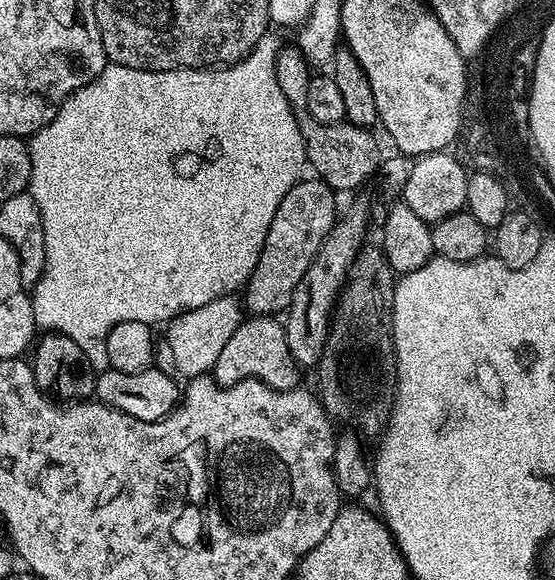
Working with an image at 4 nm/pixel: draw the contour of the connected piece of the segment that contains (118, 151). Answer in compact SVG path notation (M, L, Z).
M270 37L262 39L252 49L252 53L244 56L239 63L231 63L227 67L183 69L181 71L145 71L144 69L128 69L124 65L108 65L95 79L88 81L88 85L84 85L70 94L60 105L56 117L52 117L52 121L48 121L48 125L44 125L40 130L35 131L33 135L29 136L28 146L30 148L32 167L30 169L28 194L32 197L32 201L36 203L36 209L40 209L40 221L44 229L44 269L40 278L36 281L36 285L32 288L32 294L30 295L34 325L35 328L41 329L46 333L55 331L61 335L72 337L72 341L76 341L76 345L80 345L80 349L84 349L84 357L88 357L88 361L94 366L95 372L101 373L110 367L106 338L116 324L123 323L124 321L140 321L141 323L151 325L157 325L157 323L166 325L176 316L184 314L185 311L198 309L202 305L206 305L210 301L216 301L217 298L222 298L225 295L233 296L237 292L237 287L238 290L245 288L246 280L250 278L252 269L256 269L256 261L260 261L260 249L264 249L264 237L268 237L268 225L272 225L272 217L276 217L276 209L280 209L280 201L284 201L284 193L288 193L288 189L292 189L292 185L300 182L304 175L302 170L305 169L306 171L308 167L306 145L304 137L301 135L299 116L293 110L289 101L285 99L284 92L280 89L280 84L276 79L274 63L277 61L280 47L279 44L274 44L272 39Z

